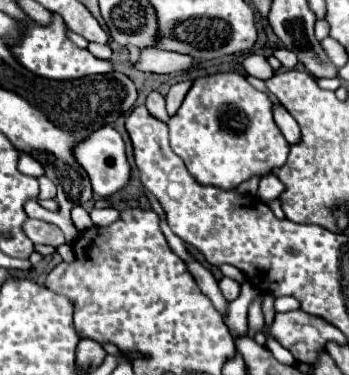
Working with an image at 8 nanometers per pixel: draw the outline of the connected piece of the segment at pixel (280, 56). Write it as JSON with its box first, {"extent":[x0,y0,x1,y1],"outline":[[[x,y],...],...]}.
{"extent":[273,48,299,69],"outline":[[[274,48],[273,55],[281,62],[282,66],[287,69],[293,69],[299,62],[296,54],[286,48]]]}

